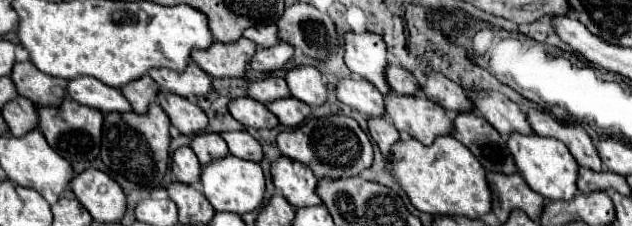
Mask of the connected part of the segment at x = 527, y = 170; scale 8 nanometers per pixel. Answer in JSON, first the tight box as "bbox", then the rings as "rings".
{"bbox":[508,134,578,200],"rings":[[[510,134],[508,138],[508,150],[512,152],[516,166],[528,186],[542,194],[546,200],[572,200],[578,194],[578,162],[570,154],[570,150],[554,138],[542,138],[542,136],[524,136],[524,134]]]}

